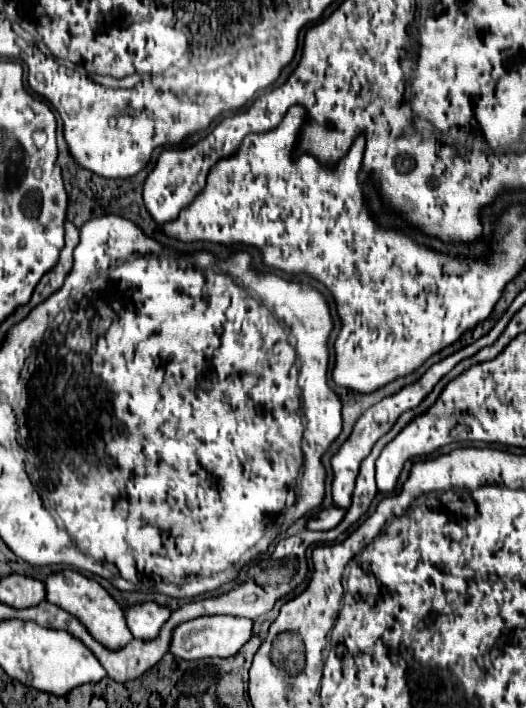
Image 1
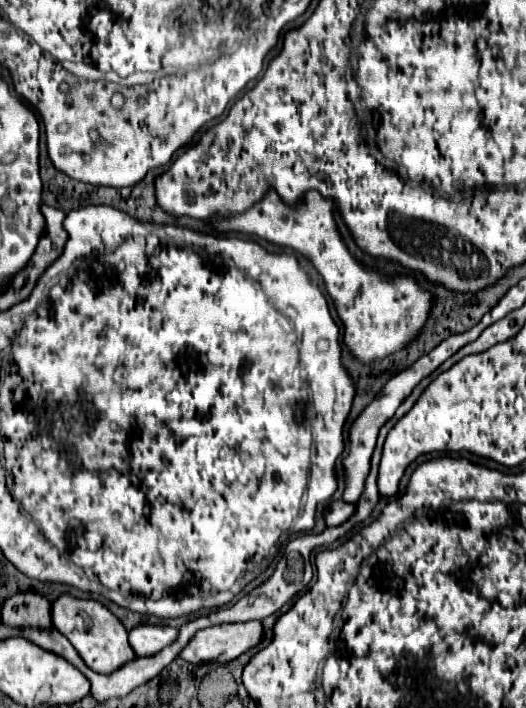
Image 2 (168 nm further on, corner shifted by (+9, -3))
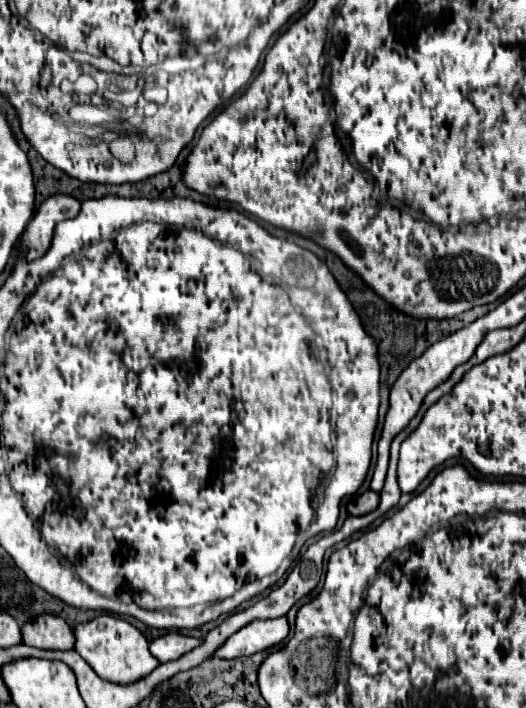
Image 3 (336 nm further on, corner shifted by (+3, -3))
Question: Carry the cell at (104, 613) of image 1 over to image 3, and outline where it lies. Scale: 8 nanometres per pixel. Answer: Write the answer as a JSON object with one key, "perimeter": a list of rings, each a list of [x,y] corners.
{"perimeter":[[[103,614],[91,622],[79,624],[75,628],[77,644],[75,650],[83,656],[83,660],[97,672],[97,676],[105,680],[113,680],[117,684],[129,684],[137,682],[153,672],[161,662],[151,656],[147,638],[129,622],[115,618],[111,614]]]}

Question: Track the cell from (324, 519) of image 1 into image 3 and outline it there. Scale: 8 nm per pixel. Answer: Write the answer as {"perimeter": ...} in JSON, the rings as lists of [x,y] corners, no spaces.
{"perimeter":[[[367,490],[367,492],[359,494],[359,496],[355,496],[355,498],[347,504],[347,510],[349,510],[349,514],[353,514],[353,516],[361,516],[361,514],[365,514],[365,512],[371,512],[371,510],[377,508],[377,506],[379,506],[379,494],[373,492],[373,490]]]}

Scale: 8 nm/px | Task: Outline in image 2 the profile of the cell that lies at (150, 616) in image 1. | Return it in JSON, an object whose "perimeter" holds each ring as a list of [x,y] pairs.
{"perimeter":[[[139,624],[129,632],[129,644],[137,656],[151,656],[175,640],[177,630],[171,626]]]}

